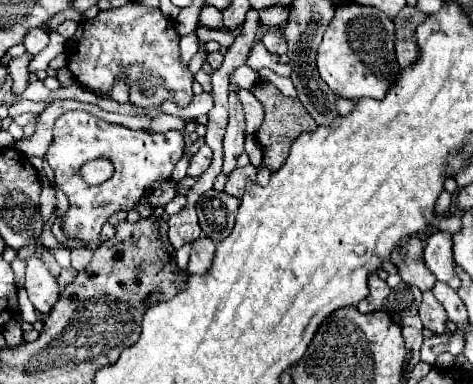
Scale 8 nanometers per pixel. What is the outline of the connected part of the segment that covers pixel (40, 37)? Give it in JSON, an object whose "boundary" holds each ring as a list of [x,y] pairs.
{"boundary":[[[34,28],[28,32],[28,36],[22,42],[30,54],[38,54],[48,44],[48,32],[44,28]]]}

